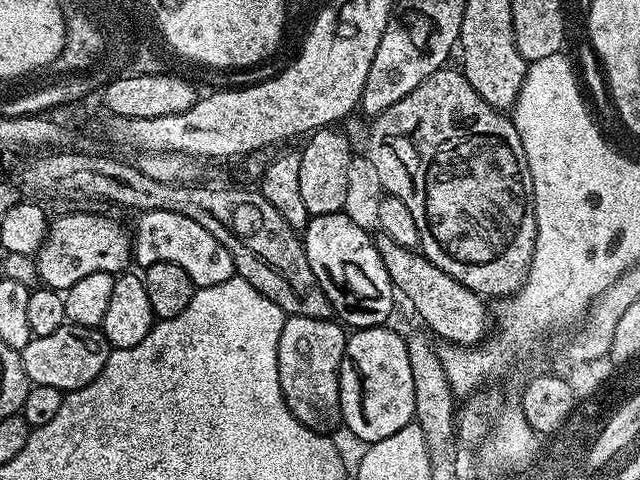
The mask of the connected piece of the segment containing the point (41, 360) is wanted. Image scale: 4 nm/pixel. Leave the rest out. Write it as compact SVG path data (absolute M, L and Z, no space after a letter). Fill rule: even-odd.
M67 323L61 329L53 329L49 337L32 337L21 354L23 368L32 384L53 385L53 389L66 393L81 389L96 379L112 350L100 328Z

